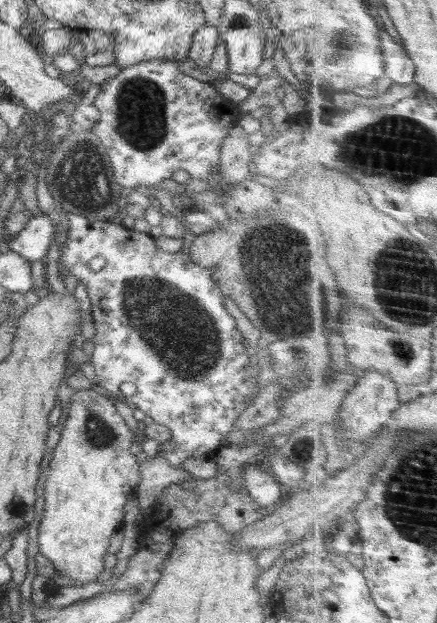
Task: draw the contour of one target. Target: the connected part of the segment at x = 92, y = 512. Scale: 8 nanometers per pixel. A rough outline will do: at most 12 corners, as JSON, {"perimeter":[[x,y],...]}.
{"perimeter":[[94,389],[64,406],[39,552],[75,585],[105,571],[136,496],[140,436]]}

